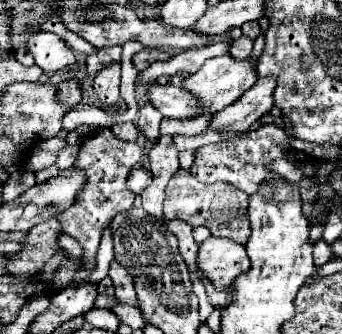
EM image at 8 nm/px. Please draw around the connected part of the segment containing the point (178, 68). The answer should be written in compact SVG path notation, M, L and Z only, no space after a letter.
M224 40L224 42L214 42L214 44L210 44L210 46L204 46L204 48L192 48L192 50L176 52L176 54L174 54L170 60L166 60L166 62L150 64L144 72L138 74L136 80L140 82L140 86L148 86L148 84L158 82L158 78L162 78L162 76L196 74L208 58L228 54L228 46L230 46L230 40Z

